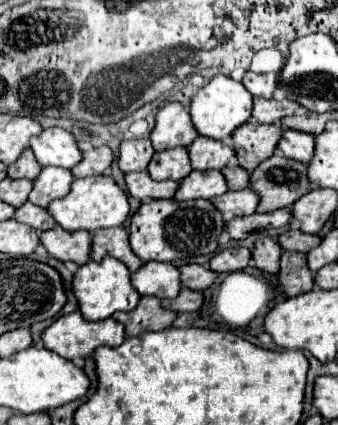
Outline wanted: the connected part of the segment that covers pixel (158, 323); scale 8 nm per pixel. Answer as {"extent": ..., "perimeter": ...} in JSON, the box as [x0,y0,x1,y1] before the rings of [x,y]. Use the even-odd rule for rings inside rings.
{"extent":[112,297,178,337],"perimeter":[[[142,297],[134,311],[116,313],[112,317],[116,321],[124,323],[126,335],[138,337],[146,331],[160,331],[160,329],[170,327],[174,323],[174,319],[178,317],[178,313],[170,311],[170,309],[164,309],[162,301],[158,297]]]}

